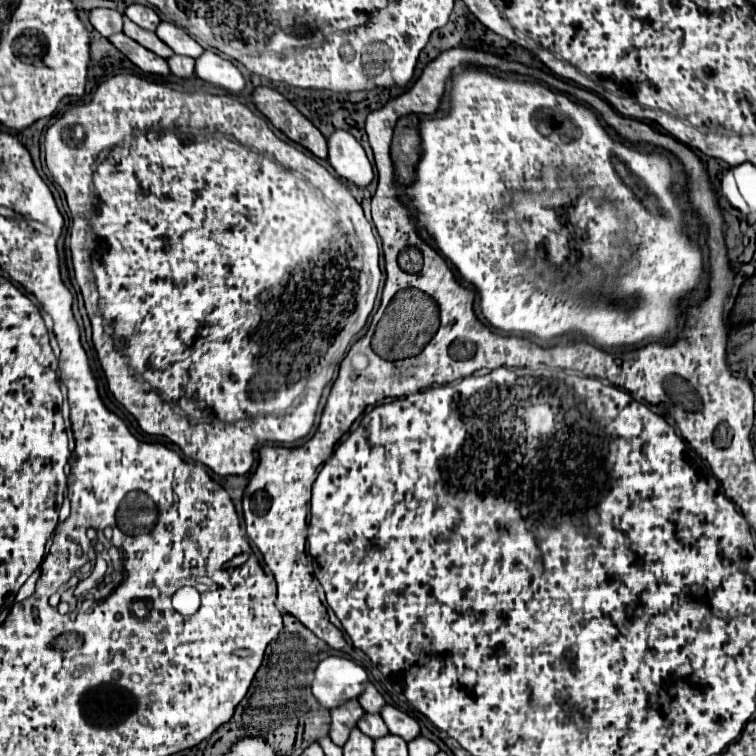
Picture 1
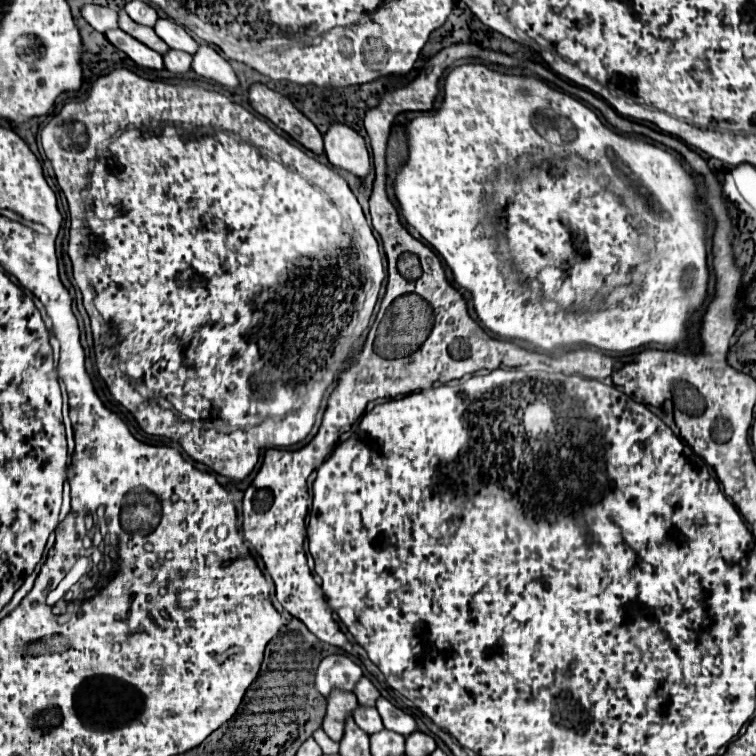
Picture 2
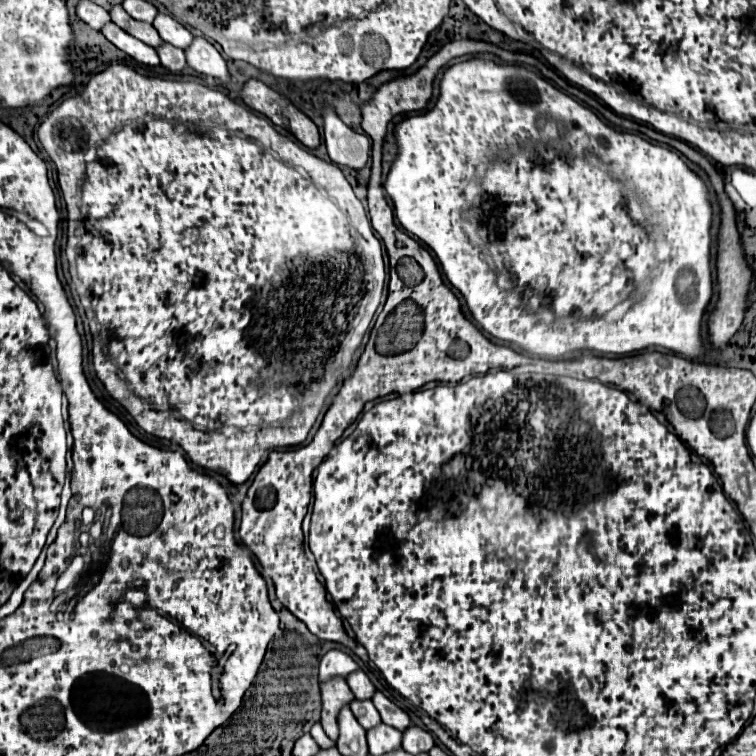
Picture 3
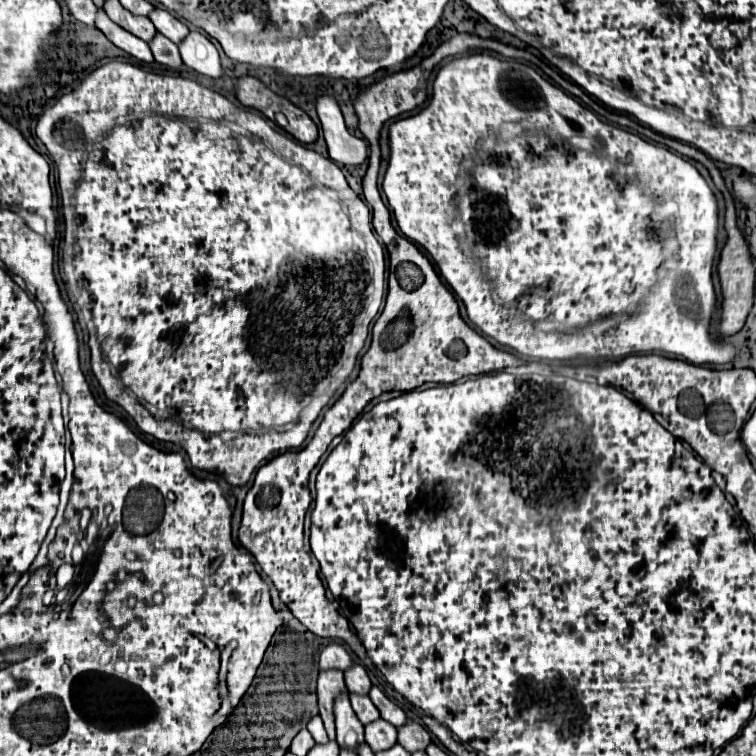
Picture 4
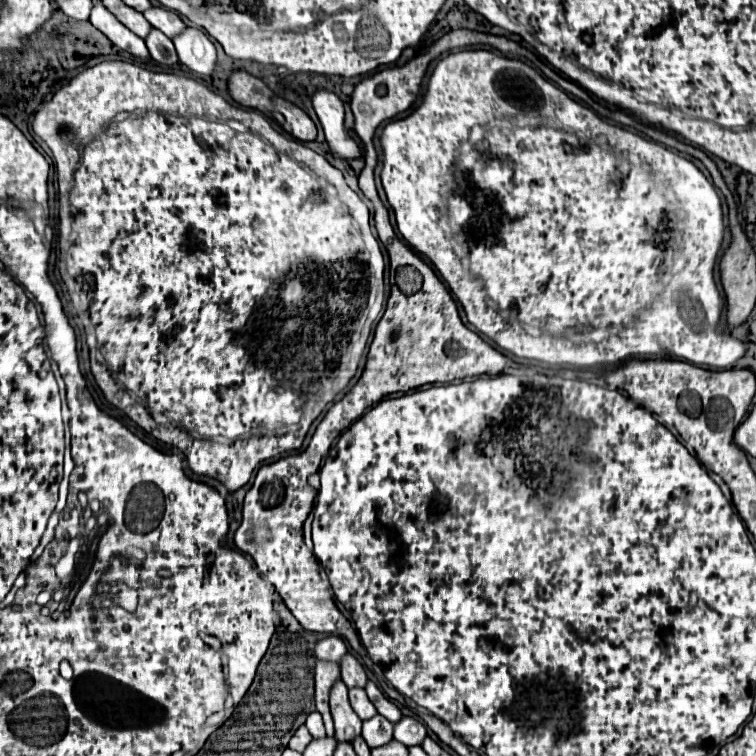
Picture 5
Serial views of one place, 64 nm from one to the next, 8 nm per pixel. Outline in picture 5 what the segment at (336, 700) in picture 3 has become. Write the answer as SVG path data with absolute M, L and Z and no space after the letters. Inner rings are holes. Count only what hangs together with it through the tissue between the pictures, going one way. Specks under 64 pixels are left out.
M316 662L316 710L322 714L324 718L324 726L326 726L326 734L330 738L334 738L334 724L332 724L332 716L330 716L330 690L336 684L336 680L340 680L340 666L334 662Z

